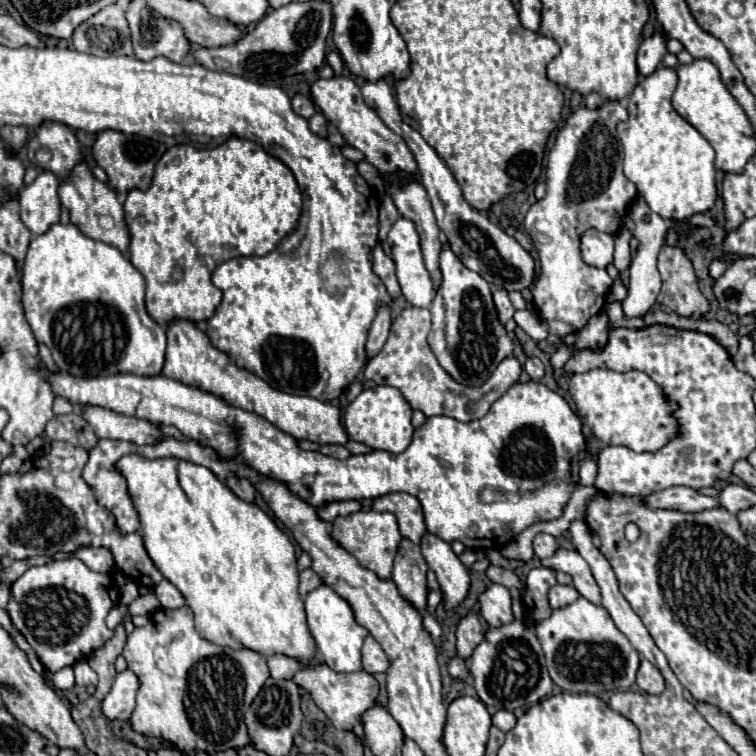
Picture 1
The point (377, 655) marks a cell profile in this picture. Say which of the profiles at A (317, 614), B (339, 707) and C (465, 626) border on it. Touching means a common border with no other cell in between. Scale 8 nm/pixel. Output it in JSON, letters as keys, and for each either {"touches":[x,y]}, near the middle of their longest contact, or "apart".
{"A":{"touches":[360,651]},"B":{"touches":[368,672]},"C":"apart"}

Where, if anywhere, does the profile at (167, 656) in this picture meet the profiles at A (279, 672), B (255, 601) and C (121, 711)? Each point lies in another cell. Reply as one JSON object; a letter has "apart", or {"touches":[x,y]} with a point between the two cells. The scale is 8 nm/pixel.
{"A":{"touches":[268,667]},"B":{"touches":[217,643]},"C":{"touches":[137,690]}}

